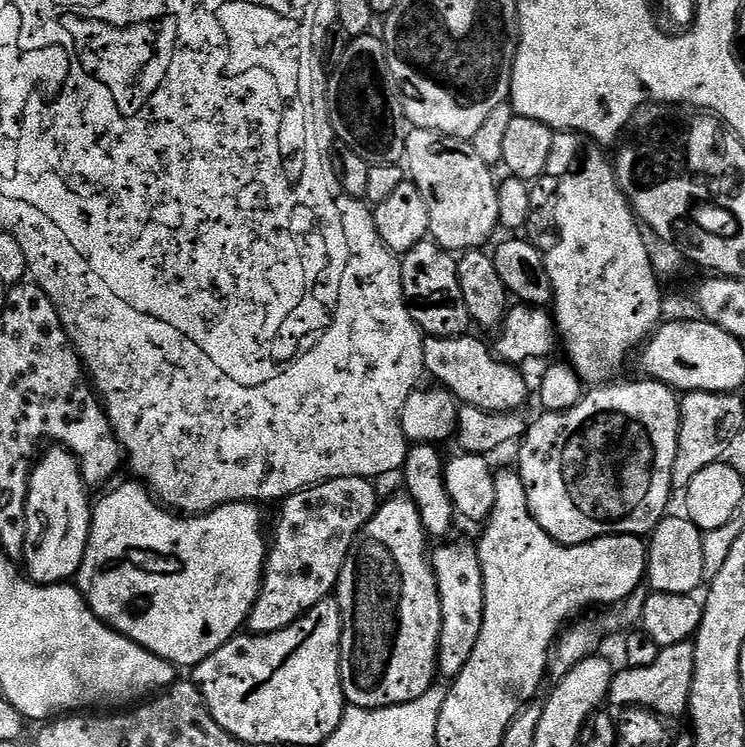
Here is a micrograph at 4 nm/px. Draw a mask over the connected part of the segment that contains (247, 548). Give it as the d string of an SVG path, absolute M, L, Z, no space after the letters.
M140 482L134 484L120 484L113 492L108 492L99 501L95 501L92 509L92 525L90 526L90 538L86 546L86 554L82 558L82 566L78 573L78 587L84 595L84 600L90 606L93 614L103 624L107 624L123 636L129 636L138 646L150 650L156 656L168 660L181 669L195 669L210 654L214 654L233 636L237 635L245 627L250 610L260 593L260 582L264 578L264 560L268 557L269 541L264 540L264 528L260 525L261 505L256 502L246 504L226 504L212 512L200 515L183 515L161 506L156 497Z

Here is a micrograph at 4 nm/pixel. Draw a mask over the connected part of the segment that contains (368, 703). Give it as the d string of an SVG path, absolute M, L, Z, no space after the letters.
M407 494L392 496L388 501L381 503L376 512L366 522L366 526L356 535L356 540L348 552L346 562L340 571L340 577L336 583L334 598L340 607L340 617L342 618L342 634L340 635L340 681L344 691L344 699L353 708L385 708L395 704L405 704L414 702L414 698L422 698L426 690L430 690L438 680L436 670L436 659L438 658L438 648L440 642L440 631L442 630L442 602L438 594L436 576L432 572L432 561L430 559L430 537L424 531L422 518L414 506L414 502Z

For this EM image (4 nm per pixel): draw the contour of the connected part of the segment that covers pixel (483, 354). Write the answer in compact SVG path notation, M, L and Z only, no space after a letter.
M473 334L463 336L429 336L425 335L422 346L422 358L424 359L424 371L430 377L433 376L435 383L445 392L452 393L461 405L486 410L487 412L520 412L523 404L528 400L528 380L523 376L521 369L514 364L508 364L493 354Z

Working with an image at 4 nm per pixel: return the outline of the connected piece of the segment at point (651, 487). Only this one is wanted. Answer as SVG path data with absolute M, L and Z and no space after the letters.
M639 378L633 384L616 384L620 382L610 382L605 386L596 386L591 390L585 391L582 402L578 402L578 406L574 406L574 410L566 410L565 412L544 412L541 415L541 420L533 419L528 426L528 432L524 439L519 441L518 449L520 448L520 465L518 471L522 478L522 486L526 486L526 498L530 506L530 514L538 522L538 526L542 526L542 530L546 530L546 534L550 534L550 538L554 538L559 544L588 544L591 540L597 540L603 536L638 536L641 538L647 537L649 534L660 525L660 521L664 519L666 513L669 511L668 499L674 495L672 486L672 471L674 470L674 454L678 450L678 430L680 429L680 402L677 393L673 389L668 388L662 382L657 380L649 380L647 378Z

